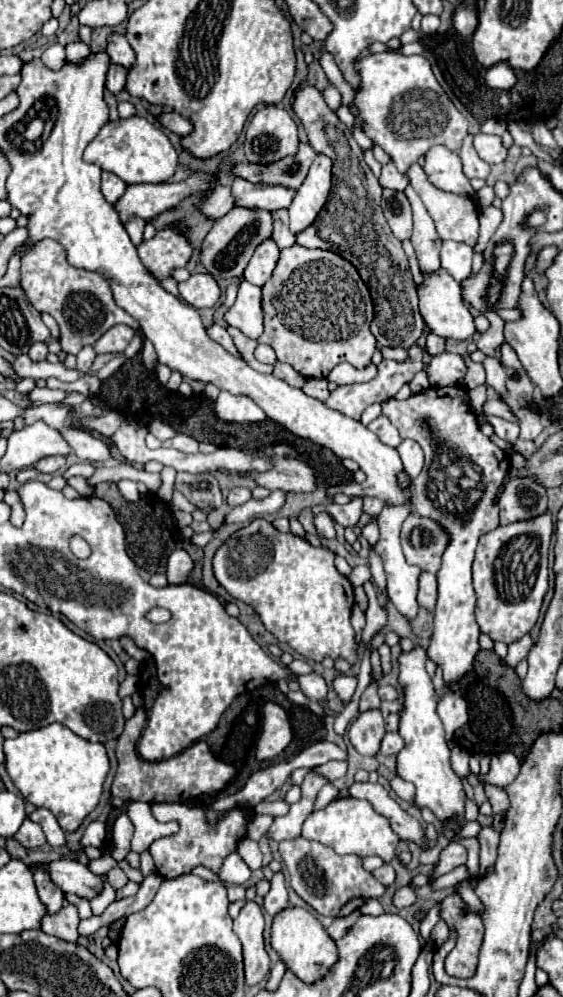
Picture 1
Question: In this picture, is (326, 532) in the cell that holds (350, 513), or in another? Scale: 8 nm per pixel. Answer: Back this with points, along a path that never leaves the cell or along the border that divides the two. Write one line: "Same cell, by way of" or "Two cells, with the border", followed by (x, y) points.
Two cells, with the border (315, 515), (321, 514), (321, 512), (326, 512), (330, 517), (332, 517), (332, 519), (336, 523)

